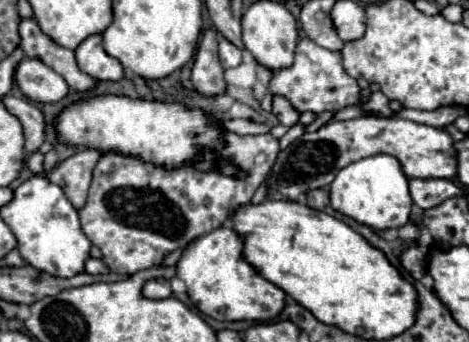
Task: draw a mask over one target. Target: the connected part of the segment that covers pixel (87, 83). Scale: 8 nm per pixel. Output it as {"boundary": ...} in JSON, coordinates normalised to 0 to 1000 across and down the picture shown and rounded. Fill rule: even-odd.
{"boundary":[[[49,56],[41,73],[45,102],[45,137],[58,167],[79,167],[96,190],[113,196],[143,243],[147,260],[160,272],[181,272],[207,249],[207,237],[190,219],[181,219],[160,178],[160,155],[151,143],[126,137],[113,126],[79,73],[75,56]]]}

